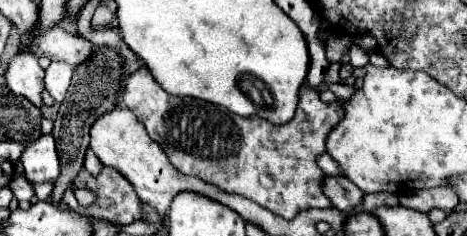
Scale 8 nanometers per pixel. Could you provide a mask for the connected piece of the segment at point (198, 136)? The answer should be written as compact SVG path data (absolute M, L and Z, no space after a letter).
M148 67L138 69L126 79L124 103L130 111L134 111L136 119L144 125L146 133L166 151L172 165L184 175L200 177L202 181L212 183L226 193L236 193L246 199L252 199L264 209L270 209L272 213L284 219L292 219L302 209L330 207L328 197L320 189L320 181L324 173L318 167L316 159L318 155L326 153L326 137L332 131L334 123L342 119L342 103L338 101L330 105L322 103L318 93L308 85L302 85L300 105L296 109L294 119L286 125L272 125L258 117L238 117L226 111L224 107L220 109L218 105L212 105L200 99L172 97L152 79L152 73L148 71Z

